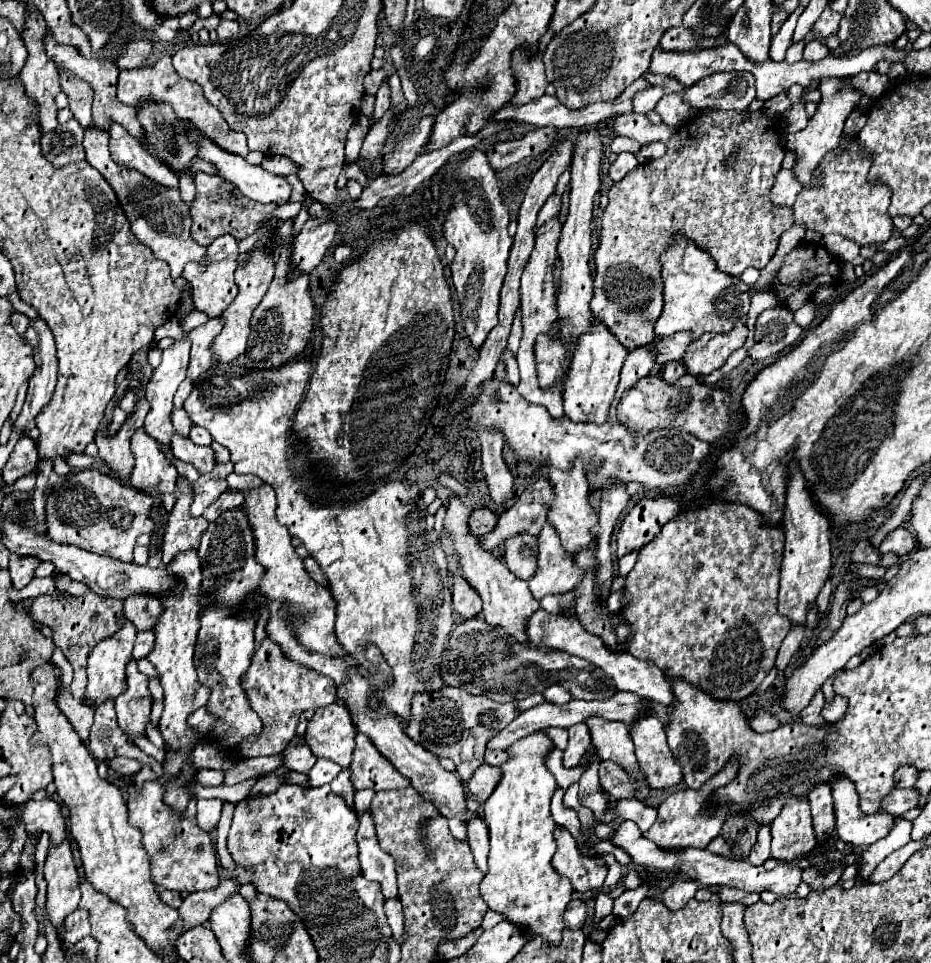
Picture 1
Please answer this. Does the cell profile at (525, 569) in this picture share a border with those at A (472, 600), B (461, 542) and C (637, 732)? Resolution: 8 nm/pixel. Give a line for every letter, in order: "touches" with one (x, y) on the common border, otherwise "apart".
A: apart
B: touches (511, 569)
C: apart

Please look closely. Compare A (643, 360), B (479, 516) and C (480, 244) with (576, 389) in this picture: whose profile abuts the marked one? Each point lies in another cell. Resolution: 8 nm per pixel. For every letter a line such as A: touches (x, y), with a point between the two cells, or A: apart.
A: touches (617, 386)
B: apart
C: apart

